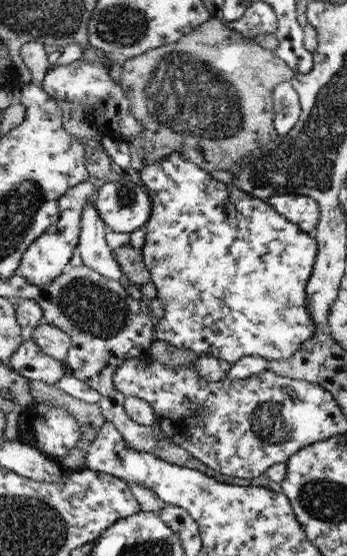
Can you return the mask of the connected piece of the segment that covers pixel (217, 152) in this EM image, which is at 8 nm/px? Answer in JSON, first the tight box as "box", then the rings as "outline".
{"box":[120,19,295,174],"outline":[[[220,19],[208,20],[200,28],[196,28],[189,36],[181,38],[177,44],[166,45],[162,48],[155,48],[149,52],[142,53],[140,56],[132,57],[127,60],[122,66],[122,76],[120,77],[121,88],[126,93],[126,98],[130,99],[131,113],[133,117],[138,119],[144,132],[141,136],[128,143],[130,145],[131,166],[130,170],[142,170],[147,165],[157,164],[167,155],[180,154],[185,160],[194,162],[205,170],[208,174],[214,171],[230,172],[235,168],[236,163],[252,158],[261,152],[261,149],[270,141],[276,139],[279,134],[275,129],[275,112],[273,101],[273,89],[282,81],[290,81],[294,77],[295,72],[276,55],[273,51],[268,51],[257,45],[257,43],[244,36],[240,36],[237,30],[230,29]]]}

